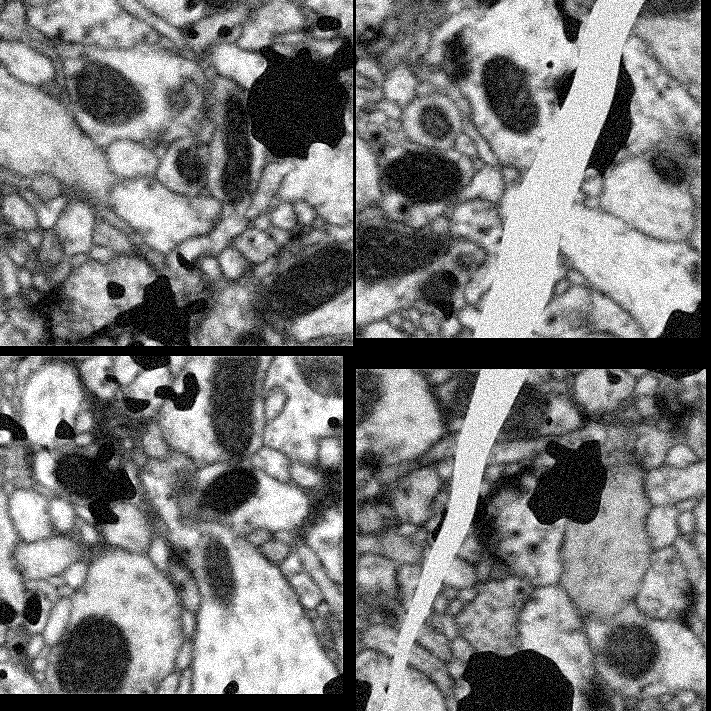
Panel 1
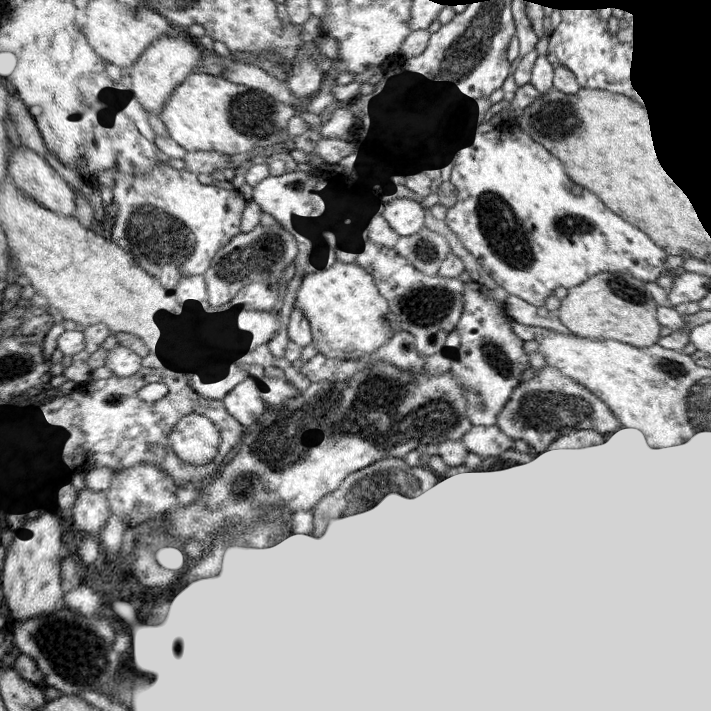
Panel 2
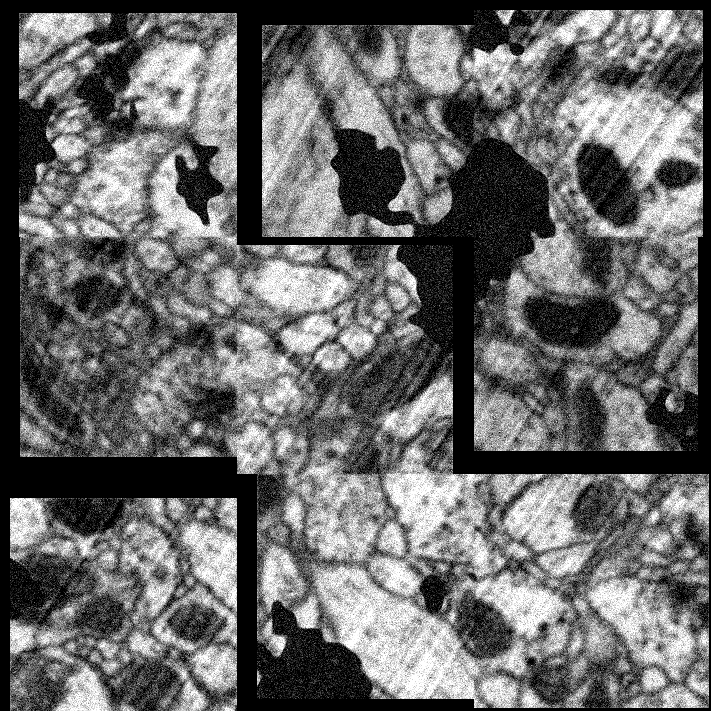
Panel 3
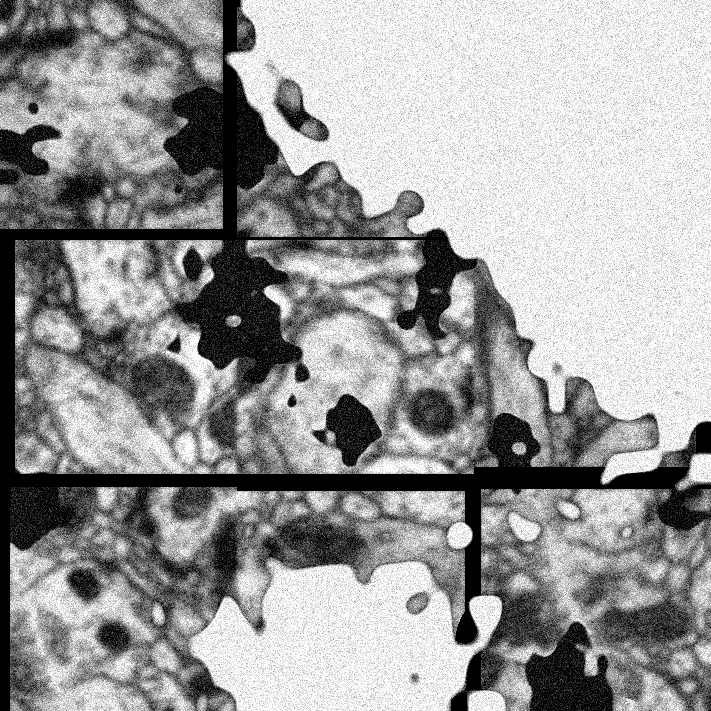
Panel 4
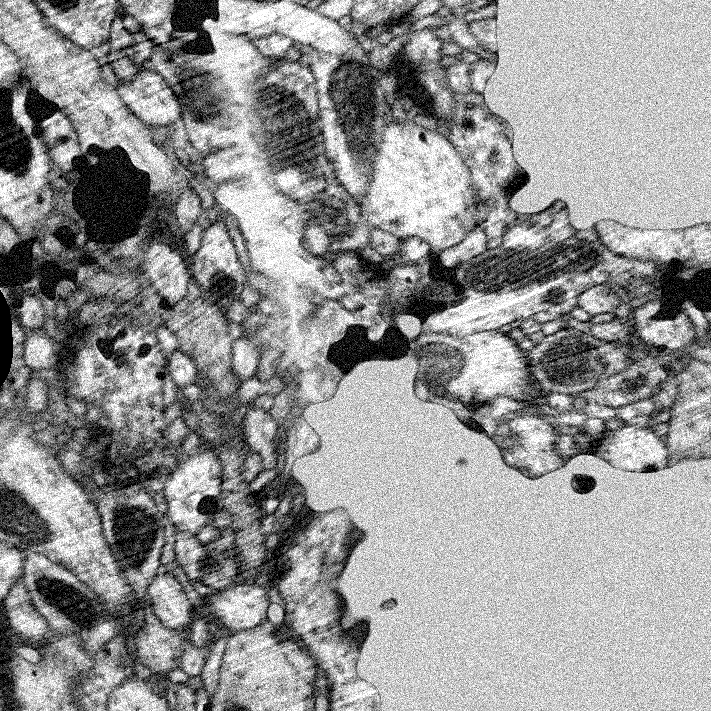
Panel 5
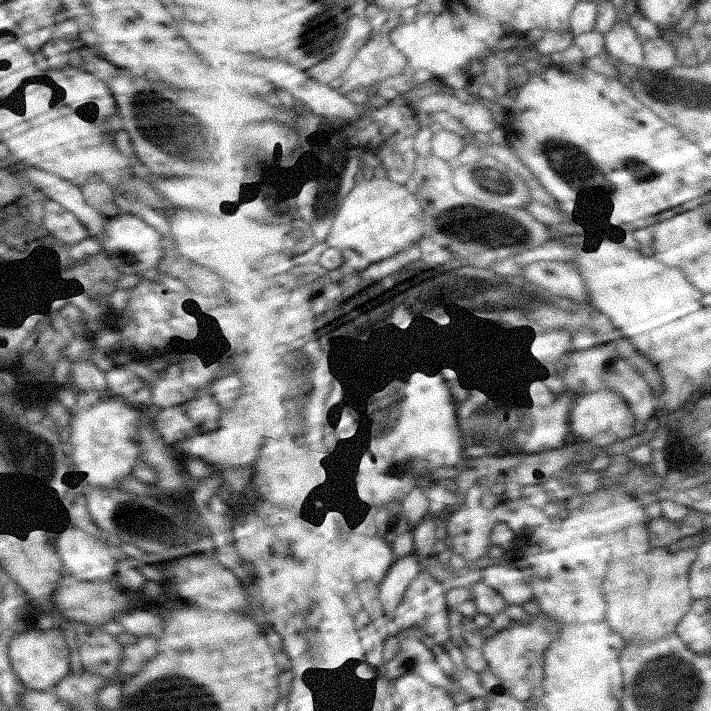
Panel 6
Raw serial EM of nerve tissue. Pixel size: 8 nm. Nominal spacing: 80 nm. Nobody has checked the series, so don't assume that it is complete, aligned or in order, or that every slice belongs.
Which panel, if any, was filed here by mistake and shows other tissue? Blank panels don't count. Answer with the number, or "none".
none

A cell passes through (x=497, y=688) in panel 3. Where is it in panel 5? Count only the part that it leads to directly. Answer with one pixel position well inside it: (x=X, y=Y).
(x=226, y=165)

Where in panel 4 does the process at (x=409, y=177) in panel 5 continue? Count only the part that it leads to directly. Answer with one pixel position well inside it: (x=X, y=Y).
(x=608, y=504)

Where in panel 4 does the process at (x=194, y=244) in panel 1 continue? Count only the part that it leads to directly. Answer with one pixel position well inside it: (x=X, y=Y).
(x=211, y=66)

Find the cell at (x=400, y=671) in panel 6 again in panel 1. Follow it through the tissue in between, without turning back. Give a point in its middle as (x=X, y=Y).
(x=378, y=637)

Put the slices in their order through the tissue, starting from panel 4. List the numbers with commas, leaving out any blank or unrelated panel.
4, 2, 3, 1, 6, 5

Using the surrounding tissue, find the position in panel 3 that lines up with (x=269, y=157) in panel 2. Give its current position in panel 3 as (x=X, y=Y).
(x=615, y=555)

